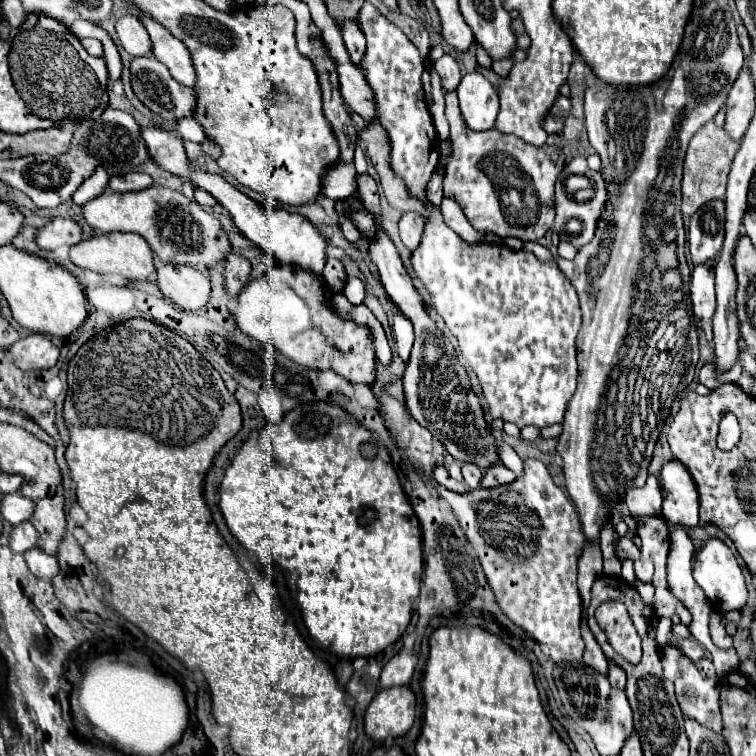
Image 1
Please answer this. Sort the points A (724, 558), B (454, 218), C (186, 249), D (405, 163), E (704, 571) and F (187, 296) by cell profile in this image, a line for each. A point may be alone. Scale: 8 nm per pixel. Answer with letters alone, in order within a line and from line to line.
A E
B
C
D
F

